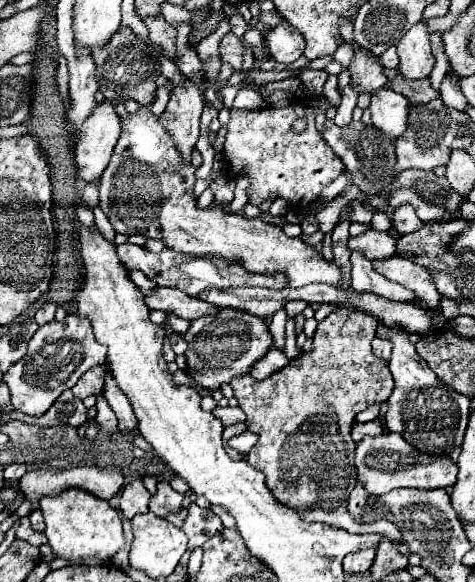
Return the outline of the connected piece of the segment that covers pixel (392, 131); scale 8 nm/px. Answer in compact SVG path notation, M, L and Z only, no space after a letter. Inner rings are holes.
M382 86L374 90L370 100L370 112L372 112L372 124L378 126L388 138L396 140L406 130L406 118L408 118L408 104L402 94L390 90L388 86Z

